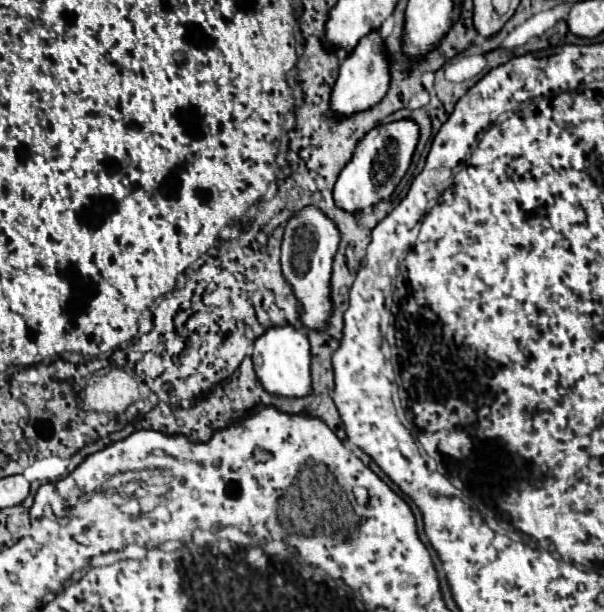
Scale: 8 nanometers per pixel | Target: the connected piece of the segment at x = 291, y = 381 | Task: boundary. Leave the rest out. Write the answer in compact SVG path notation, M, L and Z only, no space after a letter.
M292 324L272 326L262 336L258 336L254 340L252 362L254 362L256 376L260 378L262 386L270 394L306 396L312 392L312 386L310 386L310 342L308 342L308 336L302 330L294 328Z

